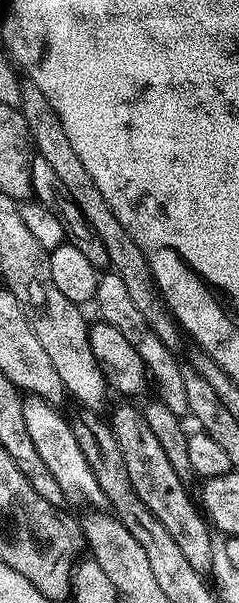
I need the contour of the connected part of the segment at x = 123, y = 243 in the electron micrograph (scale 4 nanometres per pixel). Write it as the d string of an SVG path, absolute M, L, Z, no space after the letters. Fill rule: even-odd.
M22 79L22 106L20 110L30 130L30 142L33 150L40 157L44 157L44 161L48 161L48 165L52 165L52 169L59 175L64 189L68 189L69 199L76 201L76 209L80 209L80 213L84 213L84 217L90 228L96 233L96 237L100 237L100 241L104 241L104 249L108 249L108 257L110 258L109 270L118 275L120 281L124 281L124 286L127 287L136 309L140 309L140 313L144 317L147 332L160 337L160 341L171 352L177 352L177 347L181 345L182 339L184 340L184 332L174 320L174 314L168 309L166 302L163 301L152 269L148 265L140 245L136 245L136 241L130 236L128 229L124 229L124 225L120 225L120 217L116 217L116 213L112 213L112 205L108 205L108 201L104 201L104 193L100 193L100 189L96 189L96 181L92 181L92 173L88 173L88 169L84 169L80 157L76 157L76 152L72 150L72 144L68 142L68 133L64 133L64 125L60 121L60 117L56 117L56 109L52 109L48 105L48 97L44 97L44 93L40 93L40 88L31 79Z

